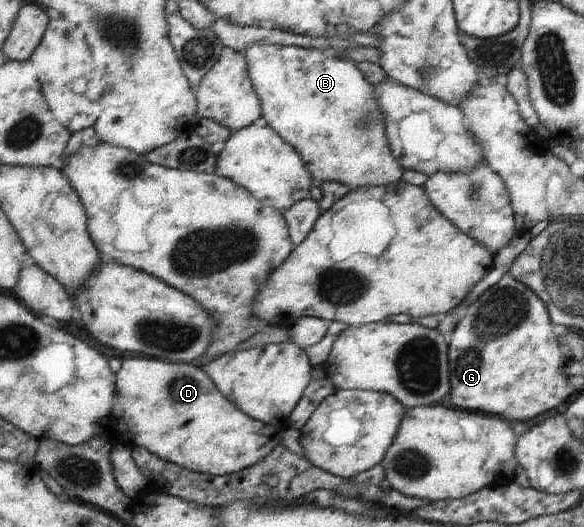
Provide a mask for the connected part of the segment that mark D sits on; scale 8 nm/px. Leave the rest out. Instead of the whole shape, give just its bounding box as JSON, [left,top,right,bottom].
[112,357,283,475]

